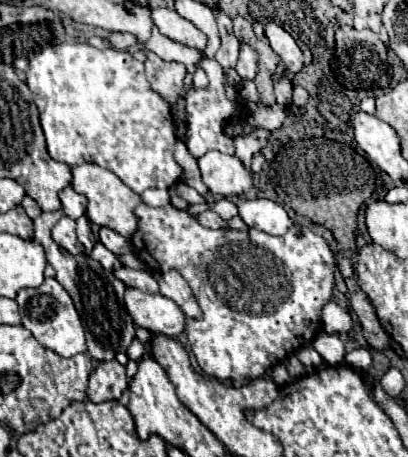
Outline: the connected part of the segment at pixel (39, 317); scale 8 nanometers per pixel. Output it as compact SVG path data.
M46 277L40 287L34 289L22 289L16 297L20 305L20 315L22 315L22 325L32 331L32 335L46 345L46 349L56 351L62 357L74 357L78 353L86 353L86 339L84 339L84 329L82 321L74 309L74 303L70 301L70 295L54 277Z

